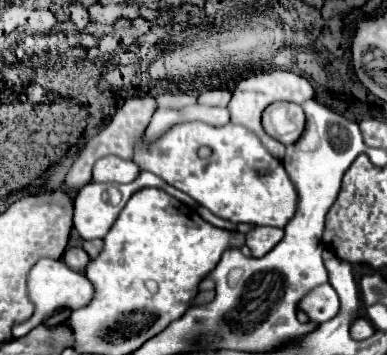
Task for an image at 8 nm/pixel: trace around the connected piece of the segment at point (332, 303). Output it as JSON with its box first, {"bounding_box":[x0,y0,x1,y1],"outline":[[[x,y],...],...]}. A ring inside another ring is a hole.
{"bounding_box":[298,284,340,324],"outline":[[[320,284],[300,300],[298,310],[302,310],[310,322],[324,324],[340,312],[340,298],[330,284]]]}

